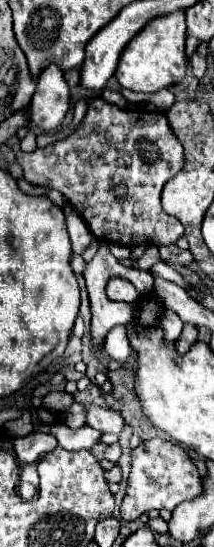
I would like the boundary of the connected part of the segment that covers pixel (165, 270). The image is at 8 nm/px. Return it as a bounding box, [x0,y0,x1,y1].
[150,260,186,288]

